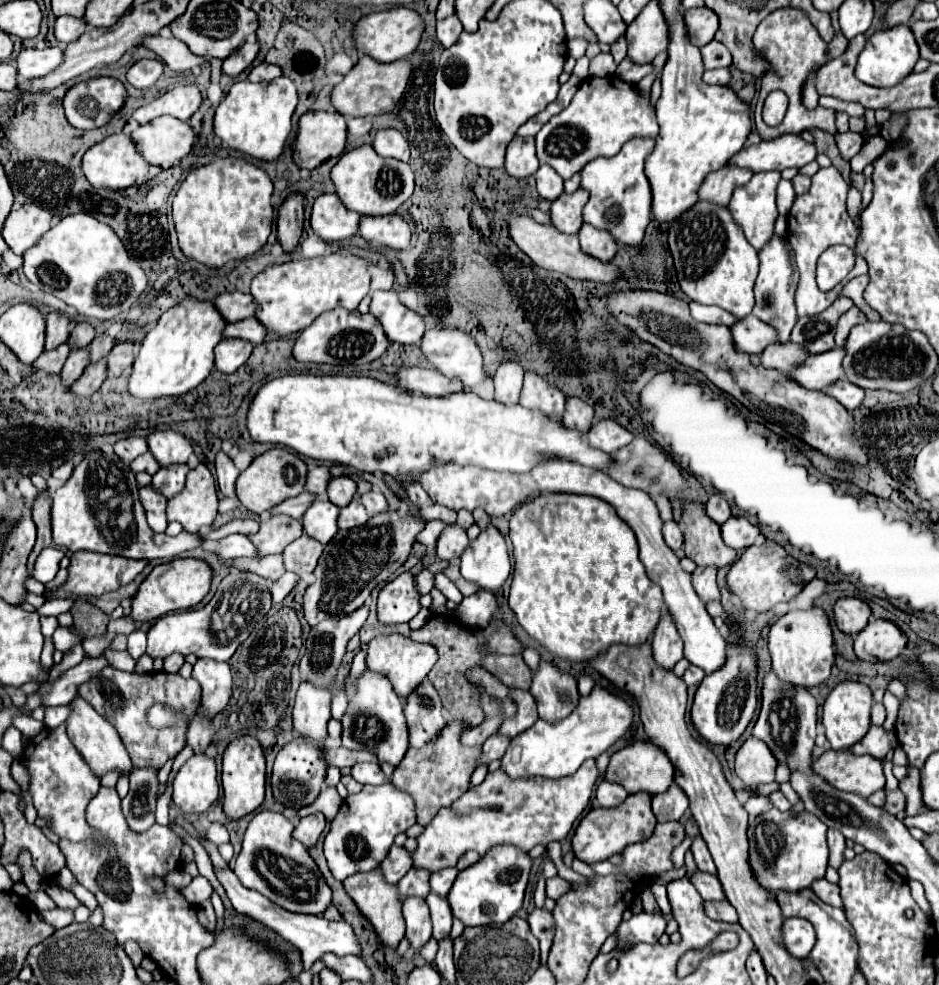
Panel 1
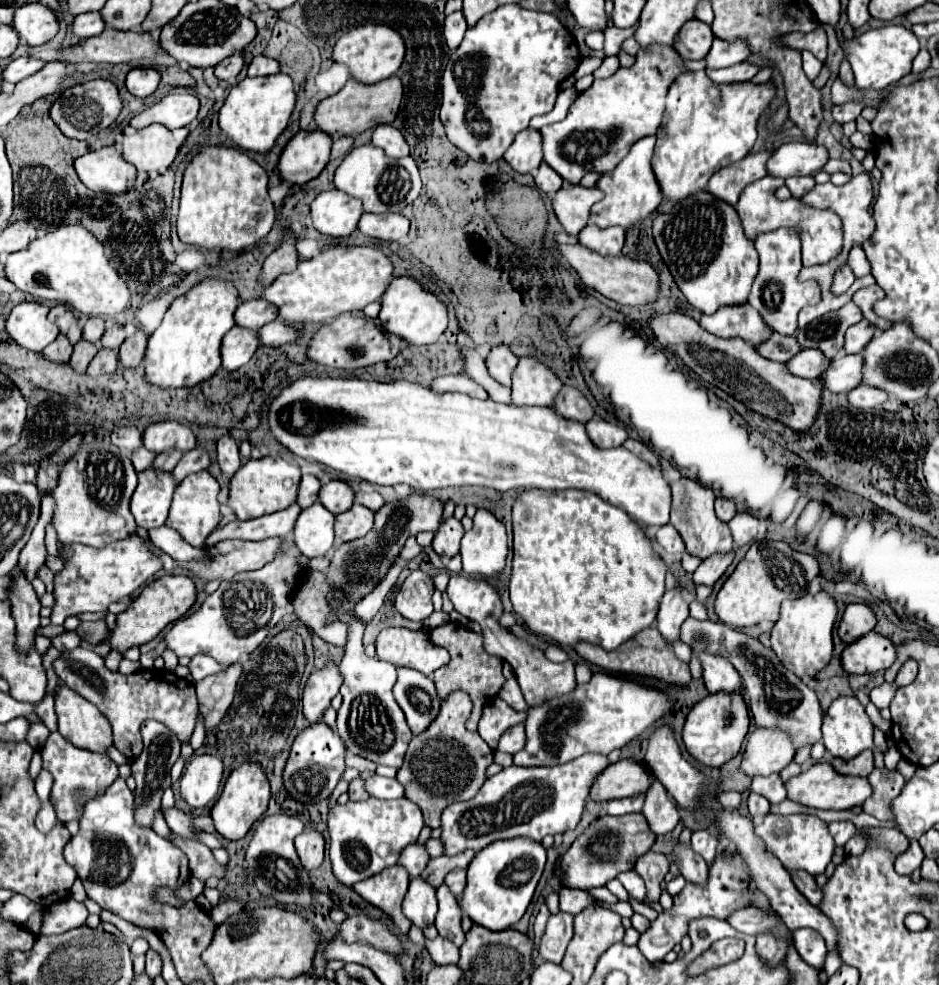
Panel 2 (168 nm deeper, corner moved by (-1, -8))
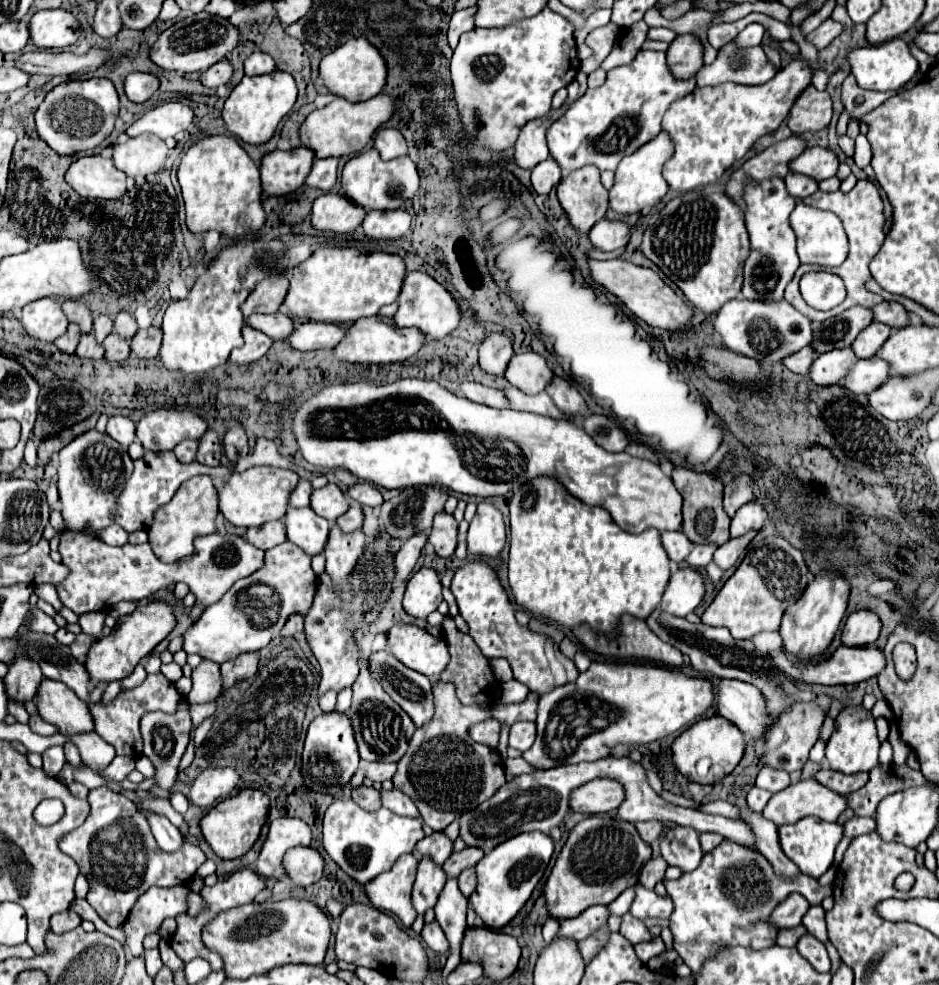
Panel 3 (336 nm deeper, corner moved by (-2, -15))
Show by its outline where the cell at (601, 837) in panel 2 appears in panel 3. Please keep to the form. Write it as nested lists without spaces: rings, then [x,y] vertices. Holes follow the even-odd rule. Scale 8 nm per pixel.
[[[590,816],[582,820],[568,836],[546,884],[544,884],[544,896],[546,896],[546,906],[554,918],[574,918],[580,912],[584,912],[590,906],[596,904],[610,904],[612,900],[618,898],[618,894],[632,884],[638,884],[638,876],[642,866],[650,860],[652,848],[644,840],[640,840],[640,834],[636,832],[636,826],[630,822],[622,822],[618,818],[610,816]]]

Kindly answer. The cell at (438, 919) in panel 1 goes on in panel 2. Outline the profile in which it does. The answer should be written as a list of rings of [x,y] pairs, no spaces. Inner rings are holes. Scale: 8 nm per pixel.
[[[441,885],[437,889],[437,899],[439,899],[439,911],[437,911],[437,917],[435,917],[435,927],[437,927],[441,937],[447,937],[457,947],[461,947],[463,941],[465,941],[465,933],[461,929],[459,901],[449,891],[447,885]]]

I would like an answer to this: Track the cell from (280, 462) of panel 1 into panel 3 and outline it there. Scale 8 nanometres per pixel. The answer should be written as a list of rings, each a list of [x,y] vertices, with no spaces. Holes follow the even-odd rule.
[[[252,466],[246,472],[238,474],[234,472],[230,480],[226,482],[224,490],[218,494],[220,512],[226,516],[228,522],[234,526],[260,526],[272,520],[284,518],[288,510],[288,496],[292,494],[292,488],[298,484],[298,474],[292,470],[282,470],[274,466]]]

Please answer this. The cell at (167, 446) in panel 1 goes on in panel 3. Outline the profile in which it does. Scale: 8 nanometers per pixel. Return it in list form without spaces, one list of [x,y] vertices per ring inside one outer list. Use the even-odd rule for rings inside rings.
[[[154,410],[148,412],[136,426],[136,436],[150,452],[172,450],[182,440],[200,440],[206,432],[206,422],[194,412]]]

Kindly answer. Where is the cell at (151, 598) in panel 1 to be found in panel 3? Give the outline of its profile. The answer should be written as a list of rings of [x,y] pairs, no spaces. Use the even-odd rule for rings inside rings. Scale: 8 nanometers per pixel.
[[[150,600],[144,606],[138,606],[132,614],[124,616],[118,620],[116,628],[96,640],[88,652],[88,660],[86,660],[86,670],[92,678],[94,684],[98,682],[112,682],[112,680],[122,680],[126,676],[132,674],[134,666],[148,656],[176,626],[176,616],[174,616],[174,608],[164,602],[164,600]]]

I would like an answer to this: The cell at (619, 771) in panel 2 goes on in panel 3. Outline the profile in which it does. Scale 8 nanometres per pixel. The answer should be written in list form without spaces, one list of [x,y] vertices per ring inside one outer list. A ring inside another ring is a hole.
[[[598,778],[572,792],[572,810],[584,814],[604,814],[624,802],[624,786],[616,780]]]

